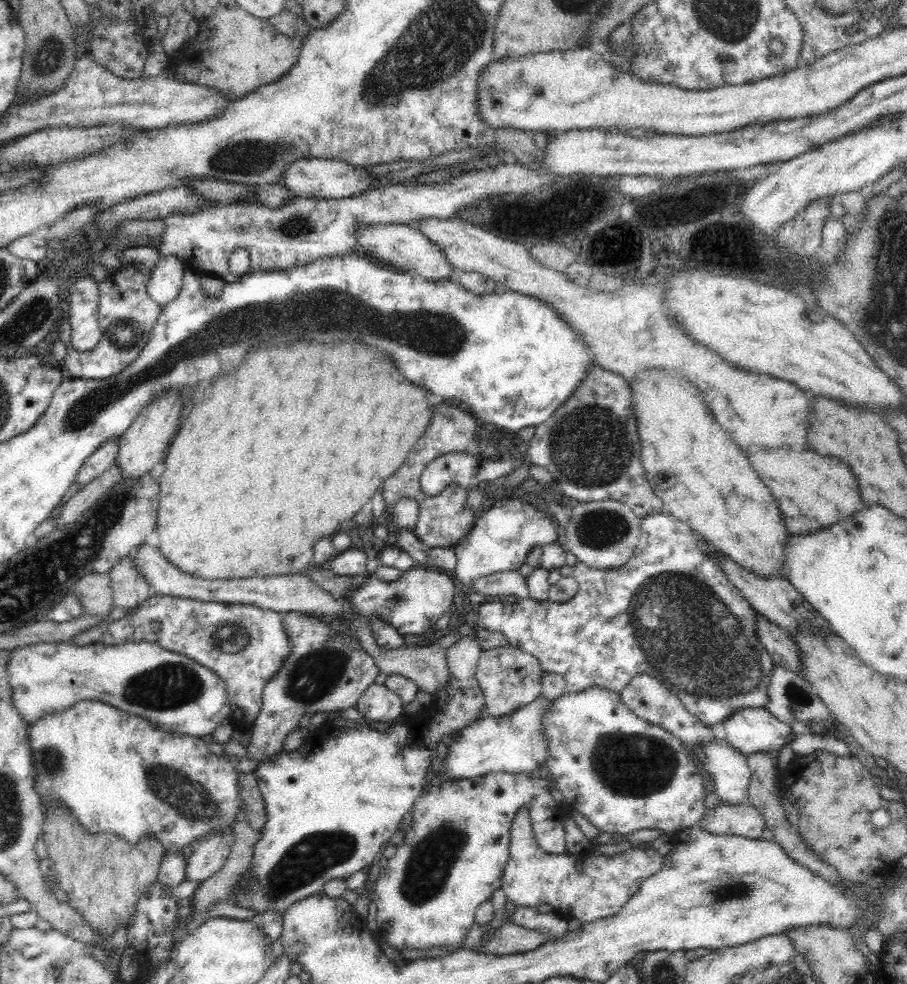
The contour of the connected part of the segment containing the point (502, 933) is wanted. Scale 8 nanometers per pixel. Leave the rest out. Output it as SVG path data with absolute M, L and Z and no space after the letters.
M504 924L484 947L474 947L476 952L505 955L505 954L524 954L531 950L536 950L543 944L552 940L547 934L540 931L529 930L514 924Z

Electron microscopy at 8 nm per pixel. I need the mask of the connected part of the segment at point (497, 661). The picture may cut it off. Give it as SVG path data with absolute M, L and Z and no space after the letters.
M502 646L486 650L480 656L476 679L485 696L485 715L488 718L504 718L513 714L528 702L542 695L541 681L544 671L530 654L512 646Z

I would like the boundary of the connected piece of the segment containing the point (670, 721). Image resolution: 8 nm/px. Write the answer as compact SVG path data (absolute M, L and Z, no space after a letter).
M643 673L630 680L630 683L621 691L621 699L624 705L637 718L650 722L653 726L664 727L664 730L676 735L687 748L705 745L716 740L712 729L704 723L700 723L684 707L683 702L660 680Z

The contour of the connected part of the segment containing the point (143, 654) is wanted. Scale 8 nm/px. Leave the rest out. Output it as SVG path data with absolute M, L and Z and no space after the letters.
M133 638L127 642L107 646L96 643L76 646L70 643L38 643L15 648L8 664L12 702L26 727L50 714L64 714L78 702L96 700L120 710L122 714L144 718L144 721L162 731L190 737L211 735L231 716L232 707L227 700L225 683L205 666L184 654L176 654L156 644Z

